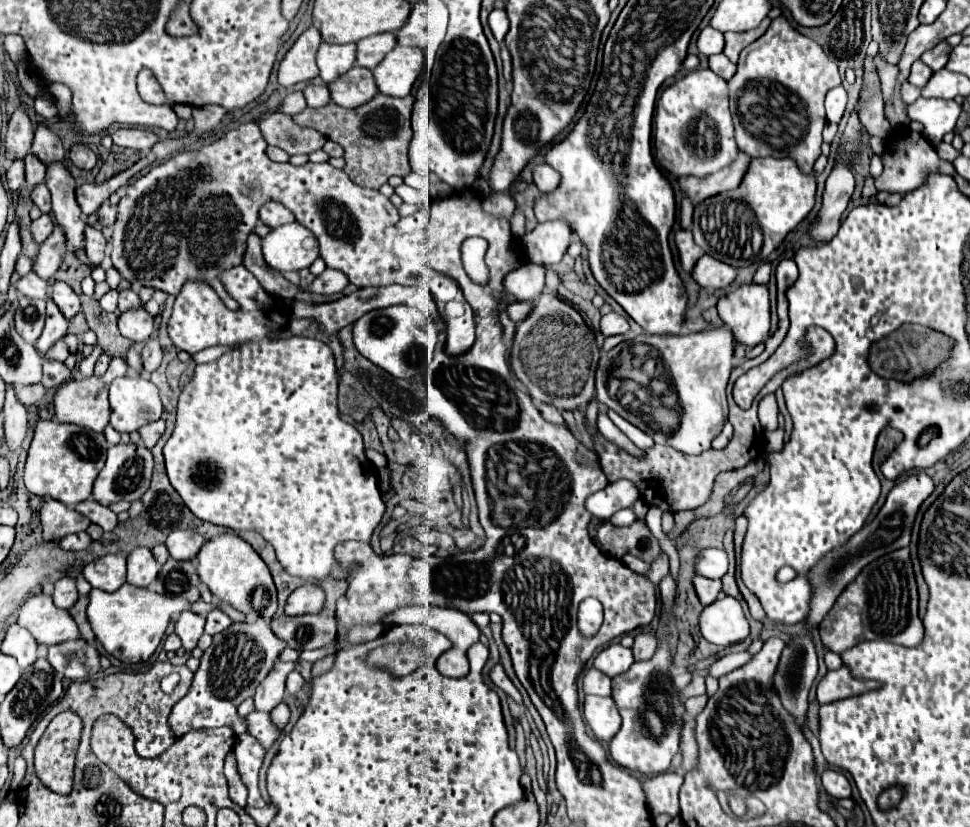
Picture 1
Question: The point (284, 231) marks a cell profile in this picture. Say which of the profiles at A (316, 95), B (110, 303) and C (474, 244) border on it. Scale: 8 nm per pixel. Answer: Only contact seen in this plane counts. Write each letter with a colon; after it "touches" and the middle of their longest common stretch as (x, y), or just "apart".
A: apart
B: apart
C: apart

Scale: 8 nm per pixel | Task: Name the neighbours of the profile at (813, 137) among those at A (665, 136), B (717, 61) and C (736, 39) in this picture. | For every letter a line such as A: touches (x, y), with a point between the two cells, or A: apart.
A: touches (731, 117)
B: touches (733, 74)
C: touches (753, 41)

